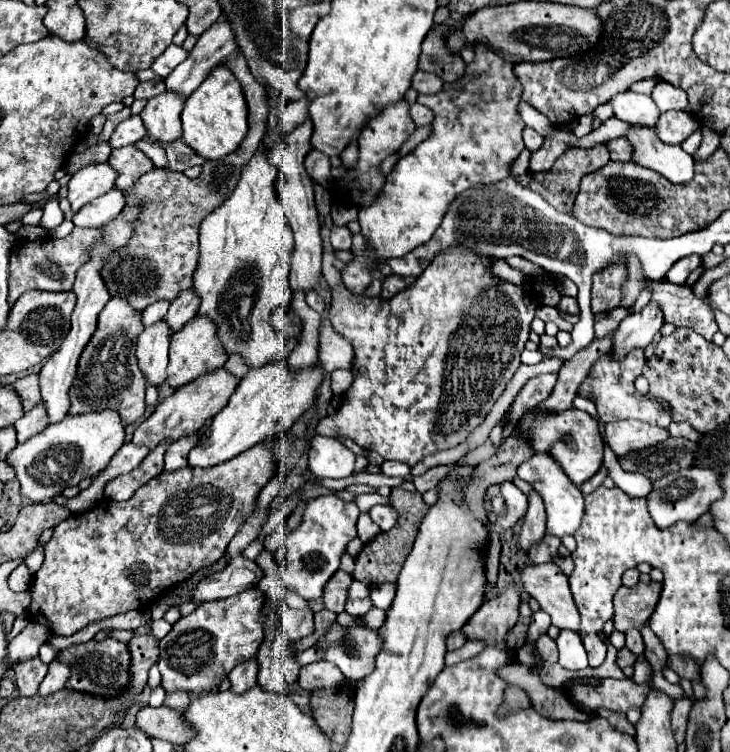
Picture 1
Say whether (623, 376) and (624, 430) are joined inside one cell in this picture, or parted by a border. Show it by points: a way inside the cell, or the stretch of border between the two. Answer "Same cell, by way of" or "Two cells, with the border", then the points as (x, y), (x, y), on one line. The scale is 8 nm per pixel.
Two cells, with the border (602, 426), (604, 424), (612, 423), (615, 421), (636, 419), (653, 425), (658, 425), (659, 427), (668, 428)

